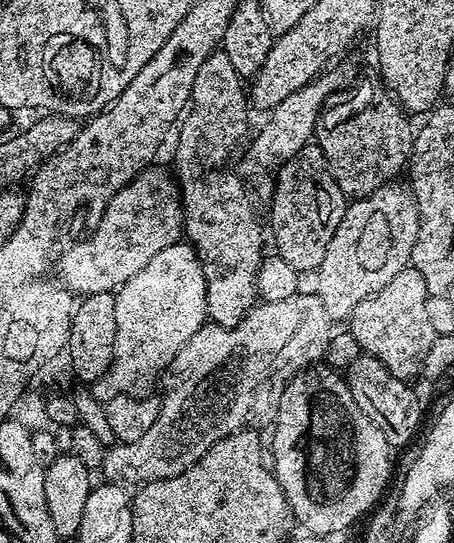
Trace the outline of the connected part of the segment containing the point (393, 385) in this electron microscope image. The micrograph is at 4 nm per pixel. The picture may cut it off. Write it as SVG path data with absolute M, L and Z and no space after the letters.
M361 355L346 370L346 380L350 387L350 395L354 395L354 403L362 407L362 415L386 435L389 445L404 445L416 433L420 425L420 405L416 402L413 386L407 381L390 375L390 371L378 359Z

